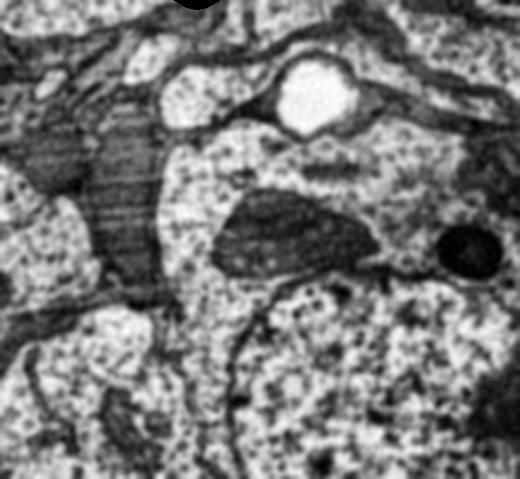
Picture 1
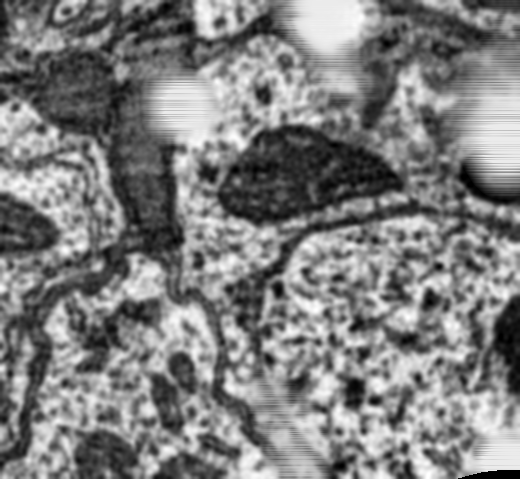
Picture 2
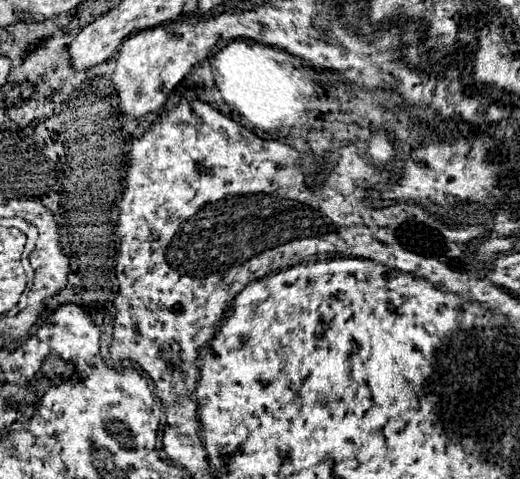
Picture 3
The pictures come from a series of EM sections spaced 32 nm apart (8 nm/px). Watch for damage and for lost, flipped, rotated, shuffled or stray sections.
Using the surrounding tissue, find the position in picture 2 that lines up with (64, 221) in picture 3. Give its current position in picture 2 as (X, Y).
(121, 160)

